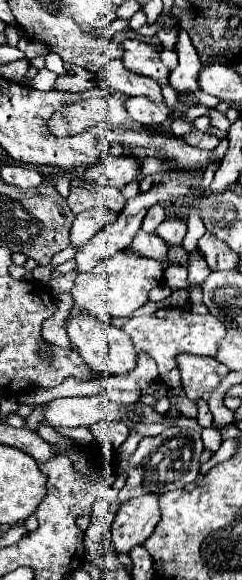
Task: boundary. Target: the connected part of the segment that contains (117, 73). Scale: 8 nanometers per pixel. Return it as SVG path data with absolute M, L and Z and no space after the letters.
M122 59L108 61L108 65L102 71L98 71L98 81L100 81L102 89L122 91L126 95L146 95L154 103L164 103L162 87L146 75L138 75L134 71L128 71L124 67Z

